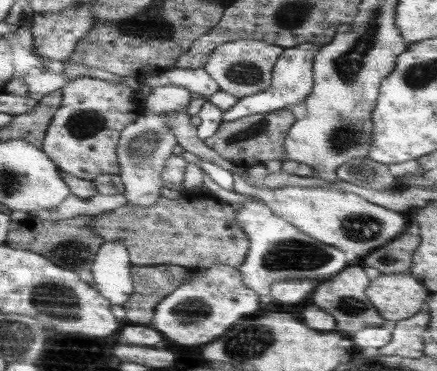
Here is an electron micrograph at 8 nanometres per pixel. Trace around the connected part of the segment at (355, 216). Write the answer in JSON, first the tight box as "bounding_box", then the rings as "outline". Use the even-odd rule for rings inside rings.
{"bounding_box":[231,172,408,264],"outline":[[[231,172],[234,179],[235,192],[242,196],[253,196],[266,201],[268,207],[276,215],[286,219],[298,230],[342,250],[348,256],[348,264],[366,258],[370,252],[388,244],[392,239],[406,231],[408,224],[401,212],[396,212],[368,200],[340,187],[314,186],[312,188],[298,188],[298,186],[282,186],[274,190],[262,190],[253,184],[247,183],[242,176]]]}

